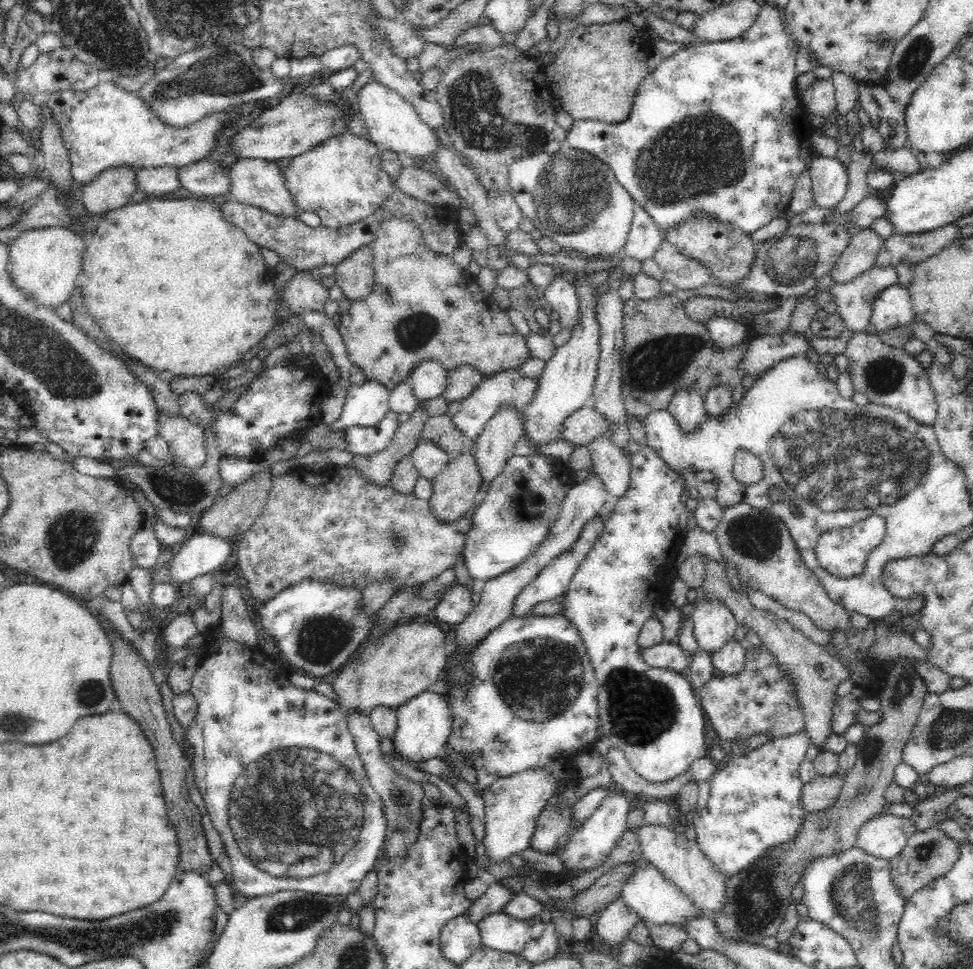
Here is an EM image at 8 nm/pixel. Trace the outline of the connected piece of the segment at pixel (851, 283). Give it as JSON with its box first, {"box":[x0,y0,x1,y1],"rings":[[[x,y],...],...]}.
{"box":[829,268,897,333],"rings":[[[872,268],[852,280],[837,282],[829,290],[838,305],[837,314],[850,333],[865,331],[871,323],[874,300],[890,286],[897,285],[894,268]]]}

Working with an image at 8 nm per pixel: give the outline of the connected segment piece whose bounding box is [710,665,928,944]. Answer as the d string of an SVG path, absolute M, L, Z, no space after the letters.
M910 665L897 667L884 682L881 698L880 722L874 726L870 726L864 732L864 738L855 744L857 750L856 764L852 770L844 772L845 776L844 789L835 806L820 810L816 813L808 813L806 820L800 826L798 836L792 840L792 843L780 844L776 848L772 848L770 852L764 854L764 858L760 858L758 862L754 862L753 866L748 866L746 870L732 876L724 881L724 894L722 897L722 906L713 910L710 916L714 924L714 929L718 931L720 939L733 940L733 942L745 942L746 944L759 944L766 938L775 937L778 928L784 920L784 912L788 905L793 902L790 892L792 886L799 882L800 877L804 874L806 867L815 861L818 857L831 855L838 851L850 849L855 846L857 834L860 828L873 816L885 812L885 791L890 782L894 780L894 770L896 766L903 762L903 750L906 743L910 741L919 708L926 698L928 690L926 685L922 683L922 679L916 675L916 672L910 669Z

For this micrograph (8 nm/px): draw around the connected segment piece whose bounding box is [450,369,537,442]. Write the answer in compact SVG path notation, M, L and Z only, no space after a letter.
M516 369L506 370L500 373L494 373L489 379L488 376L481 382L474 392L461 400L459 410L451 415L451 421L454 426L463 434L464 438L475 442L479 434L484 430L485 424L492 418L497 408L502 403L514 405L518 411L528 404L531 396L537 387L537 380L526 379L516 372Z

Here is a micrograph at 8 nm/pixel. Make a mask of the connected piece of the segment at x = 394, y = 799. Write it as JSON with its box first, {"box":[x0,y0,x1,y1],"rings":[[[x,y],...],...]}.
{"box":[346,710,425,863],"rings":[[[350,710],[346,713],[346,725],[354,737],[369,782],[379,795],[386,815],[386,838],[378,863],[383,863],[388,859],[399,859],[414,844],[419,833],[420,822],[424,820],[424,814],[421,814],[421,804],[425,800],[424,788],[413,780],[394,772],[385,762],[384,754],[379,747],[380,736],[374,731],[368,715],[358,710]]]}

